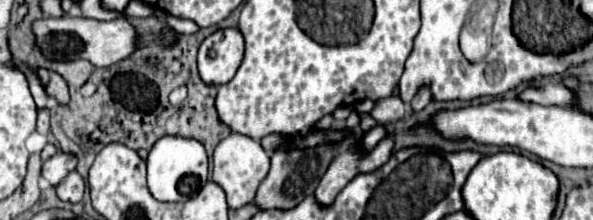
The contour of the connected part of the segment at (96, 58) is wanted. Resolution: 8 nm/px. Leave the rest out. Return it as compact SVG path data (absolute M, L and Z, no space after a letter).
M59 17L59 19L41 19L33 23L33 31L37 35L37 43L49 59L69 61L69 59L87 59L97 67L109 67L131 57L137 51L139 33L137 29L123 17L110 21L97 21L85 17Z

